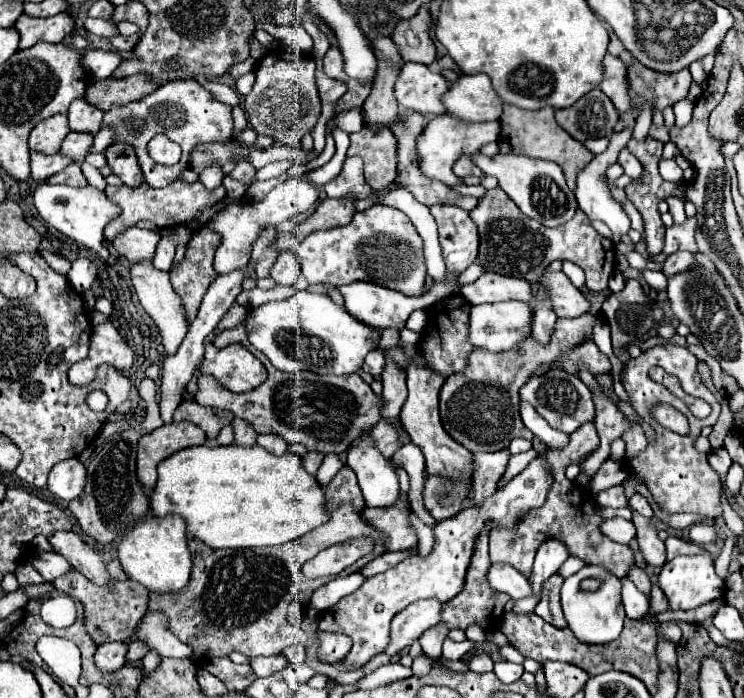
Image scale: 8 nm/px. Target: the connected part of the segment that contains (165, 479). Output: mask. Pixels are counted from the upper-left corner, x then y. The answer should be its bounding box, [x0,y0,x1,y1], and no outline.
[151,446,327,548]

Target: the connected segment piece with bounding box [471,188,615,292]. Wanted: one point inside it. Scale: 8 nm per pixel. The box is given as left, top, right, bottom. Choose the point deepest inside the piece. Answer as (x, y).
(511, 244)

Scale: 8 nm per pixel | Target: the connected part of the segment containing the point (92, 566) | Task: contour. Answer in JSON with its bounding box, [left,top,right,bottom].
[47,532,109,584]

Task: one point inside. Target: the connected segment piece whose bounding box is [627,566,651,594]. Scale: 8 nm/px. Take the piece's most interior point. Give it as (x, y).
(638, 576)

